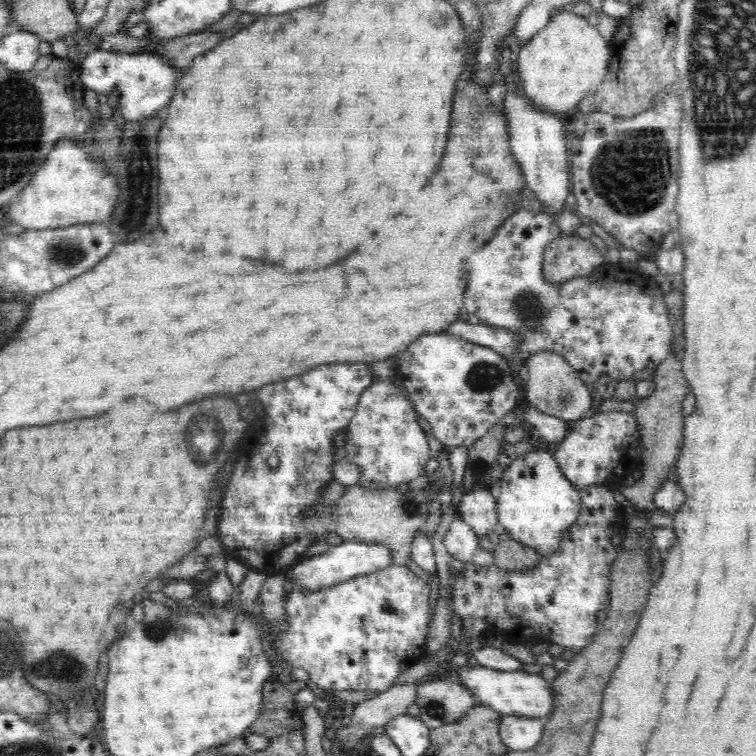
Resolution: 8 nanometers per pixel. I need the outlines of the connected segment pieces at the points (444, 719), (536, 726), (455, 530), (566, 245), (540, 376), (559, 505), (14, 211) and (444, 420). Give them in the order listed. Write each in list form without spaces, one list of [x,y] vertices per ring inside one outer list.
[[[454,677],[420,682],[416,691],[419,716],[430,729],[458,722],[468,710],[480,705],[470,689]]]
[[[504,715],[499,730],[501,741],[514,752],[530,750],[540,742],[545,721],[542,718]]]
[[[454,509],[454,520],[447,530],[443,543],[449,552],[449,556],[458,561],[466,563],[471,561],[474,552],[478,550],[477,534],[458,516],[457,509]]]
[[[576,234],[559,236],[546,246],[543,252],[543,275],[546,281],[561,283],[591,274],[596,266],[603,264],[603,254],[592,244],[590,239],[583,239]]]
[[[543,351],[529,357],[525,368],[526,398],[530,406],[570,424],[592,413],[590,390],[562,356]]]
[[[546,445],[534,446],[534,452],[529,452],[527,455],[512,460],[512,464],[503,472],[499,487],[500,494],[498,494],[497,500],[499,527],[507,531],[512,540],[535,550],[540,557],[558,554],[564,532],[574,526],[582,507],[579,490],[576,490],[574,485],[567,478],[564,478],[556,459],[553,457],[551,447]]]
[[[58,142],[46,162],[36,171],[20,194],[1,208],[15,229],[66,228],[78,224],[108,222],[118,200],[118,182],[84,154],[74,142]]]
[[[443,330],[422,335],[406,350],[398,353],[395,359],[397,370],[403,376],[402,385],[406,388],[417,414],[428,421],[435,438],[447,448],[472,446],[516,406],[520,394],[517,377],[506,358],[487,346],[466,342],[460,336]]]

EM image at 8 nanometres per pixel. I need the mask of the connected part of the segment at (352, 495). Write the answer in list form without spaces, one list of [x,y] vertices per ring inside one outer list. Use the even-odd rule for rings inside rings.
[[[358,484],[349,485],[344,494],[333,504],[333,514],[335,514],[333,537],[336,541],[382,543],[390,547],[394,564],[408,567],[411,561],[411,544],[414,535],[428,518],[427,490],[428,487],[414,493],[405,488],[366,490]]]

